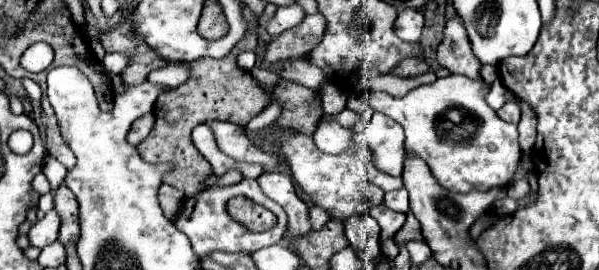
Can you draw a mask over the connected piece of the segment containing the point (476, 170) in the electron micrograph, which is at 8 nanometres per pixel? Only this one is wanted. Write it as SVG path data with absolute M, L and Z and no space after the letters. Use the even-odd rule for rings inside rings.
M450 74L438 78L432 84L422 84L410 90L406 96L396 98L386 92L370 94L370 108L396 120L406 134L406 150L420 156L436 176L436 180L452 192L468 193L470 190L490 190L494 186L506 186L512 180L518 160L522 156L518 146L518 130L514 124L504 122L486 104L488 84L470 80L466 76ZM448 110L460 110L464 116L458 124L446 118ZM450 134L474 134L470 138L454 140Z

